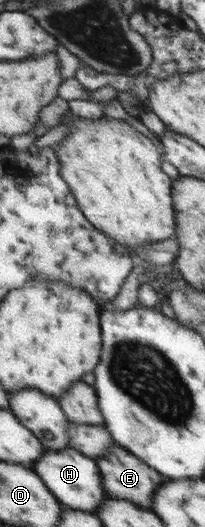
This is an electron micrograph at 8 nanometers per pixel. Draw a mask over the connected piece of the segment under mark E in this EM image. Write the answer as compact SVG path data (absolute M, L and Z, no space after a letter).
M114 444L101 458L96 459L105 490L110 497L130 499L143 508L152 507L154 491L164 483L162 474L118 445Z

